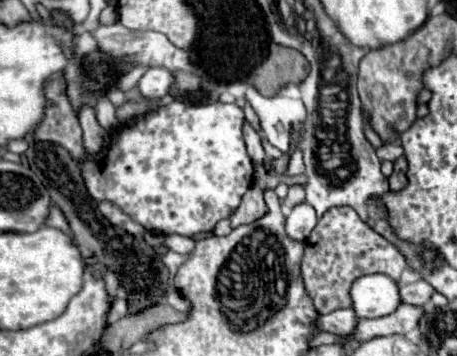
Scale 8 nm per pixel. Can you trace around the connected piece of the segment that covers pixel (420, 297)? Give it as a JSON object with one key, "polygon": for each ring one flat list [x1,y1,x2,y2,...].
{"polygon":[[417,280,413,284,401,284,399,286,401,302,411,304,411,306,425,306,433,292,435,292,435,288,425,280]]}

